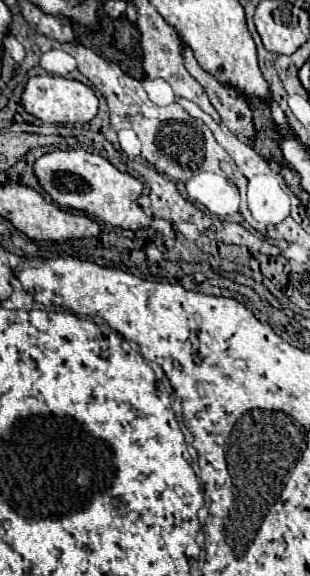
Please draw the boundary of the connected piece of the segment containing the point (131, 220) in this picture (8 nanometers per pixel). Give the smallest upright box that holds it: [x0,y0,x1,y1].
[33,149,175,239]

